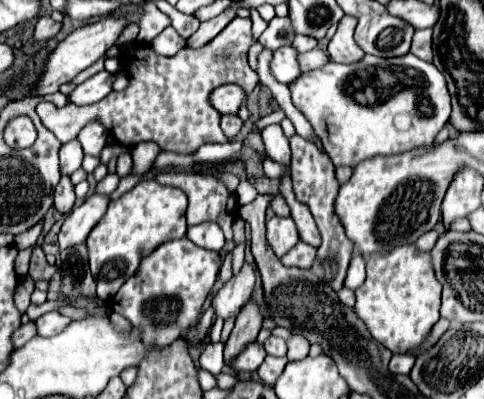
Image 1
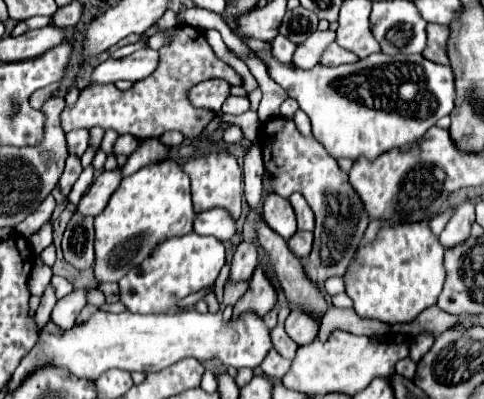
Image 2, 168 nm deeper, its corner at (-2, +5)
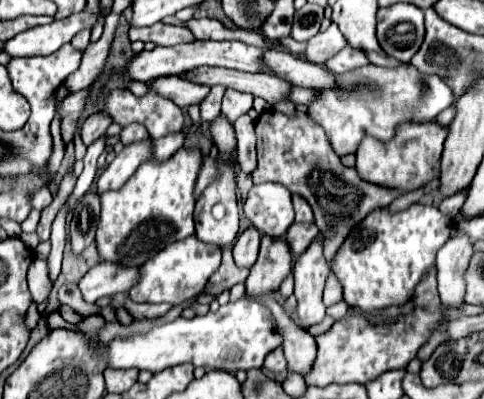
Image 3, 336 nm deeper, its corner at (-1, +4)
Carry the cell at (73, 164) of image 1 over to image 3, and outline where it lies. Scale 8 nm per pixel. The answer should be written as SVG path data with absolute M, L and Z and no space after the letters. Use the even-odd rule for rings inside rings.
M103 112L91 114L91 116L81 124L81 140L83 140L83 144L89 146L89 144L93 144L95 140L103 138L109 124L111 124L111 122L109 122L109 116L105 116Z

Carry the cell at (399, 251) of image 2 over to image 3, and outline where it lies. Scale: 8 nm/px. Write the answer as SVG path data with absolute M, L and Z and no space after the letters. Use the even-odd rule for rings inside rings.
M413 204L407 210L401 210L397 214L389 214L387 208L371 212L351 234L349 240L341 246L341 252L337 252L333 260L333 272L343 284L343 300L349 306L357 306L365 312L371 310L385 310L389 306L403 306L409 302L415 294L415 286L421 282L423 276L435 266L435 254L437 248L441 248L449 236L451 236L453 224L447 216L443 216L435 206L421 206Z

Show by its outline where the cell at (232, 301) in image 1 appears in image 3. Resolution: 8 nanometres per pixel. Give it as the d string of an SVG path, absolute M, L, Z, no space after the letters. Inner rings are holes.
M247 228L235 242L233 246L233 258L235 258L235 264L237 266L243 266L243 268L251 268L257 260L257 254L259 254L259 230L257 228Z

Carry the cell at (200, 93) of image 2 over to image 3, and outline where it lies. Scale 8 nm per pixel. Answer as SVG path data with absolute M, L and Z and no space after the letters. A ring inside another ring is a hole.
M165 76L165 78L157 78L153 82L153 88L173 100L179 108L189 108L191 104L201 104L205 100L205 96L209 94L209 86L205 84L197 84L179 76Z

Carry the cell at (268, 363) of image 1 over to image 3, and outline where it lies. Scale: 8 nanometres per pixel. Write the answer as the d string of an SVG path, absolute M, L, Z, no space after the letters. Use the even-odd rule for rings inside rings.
M275 348L275 350L265 358L263 368L269 370L269 372L273 372L273 374L283 374L283 372L287 372L287 360L285 360L281 348Z

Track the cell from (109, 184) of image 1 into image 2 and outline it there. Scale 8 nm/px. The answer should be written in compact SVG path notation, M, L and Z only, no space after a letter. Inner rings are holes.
M144 139L142 145L128 157L128 163L122 167L122 175L128 177L132 173L136 173L138 169L150 165L150 163L156 163L156 161L162 161L166 159L170 153L170 147L164 145L160 139Z

